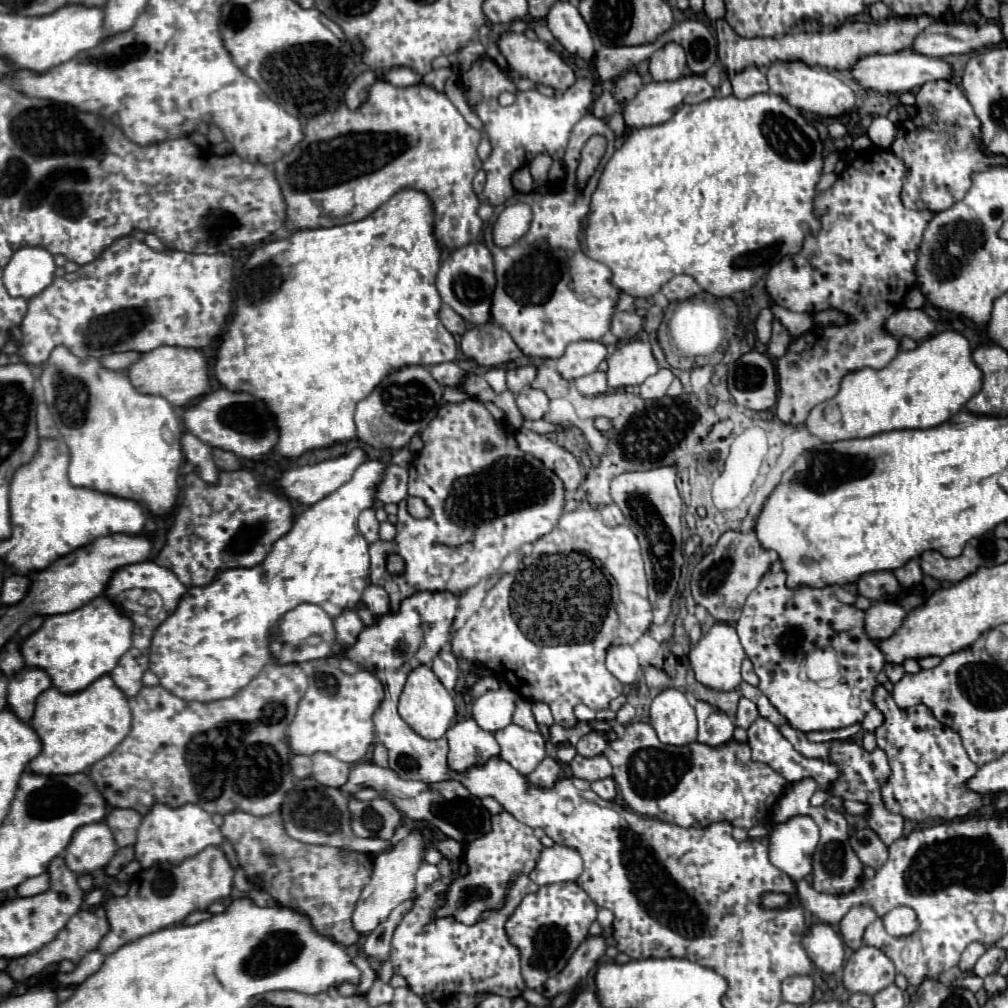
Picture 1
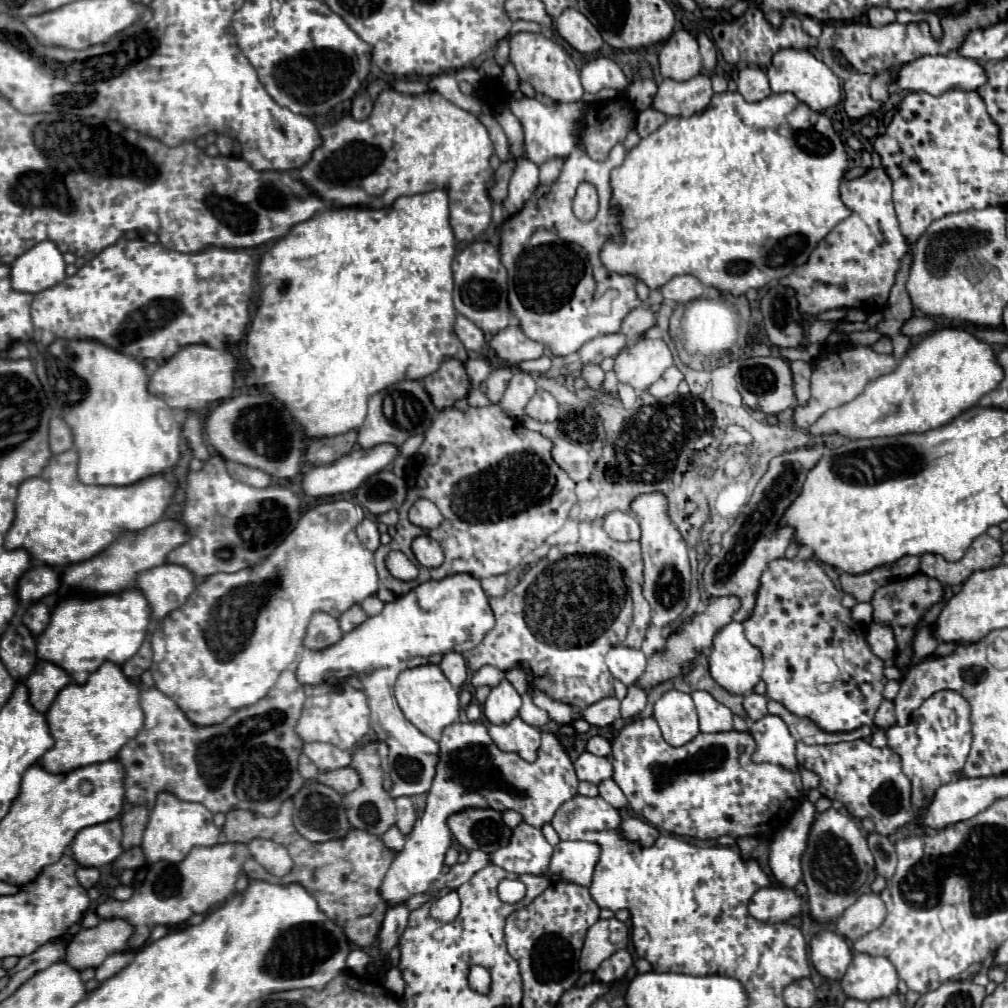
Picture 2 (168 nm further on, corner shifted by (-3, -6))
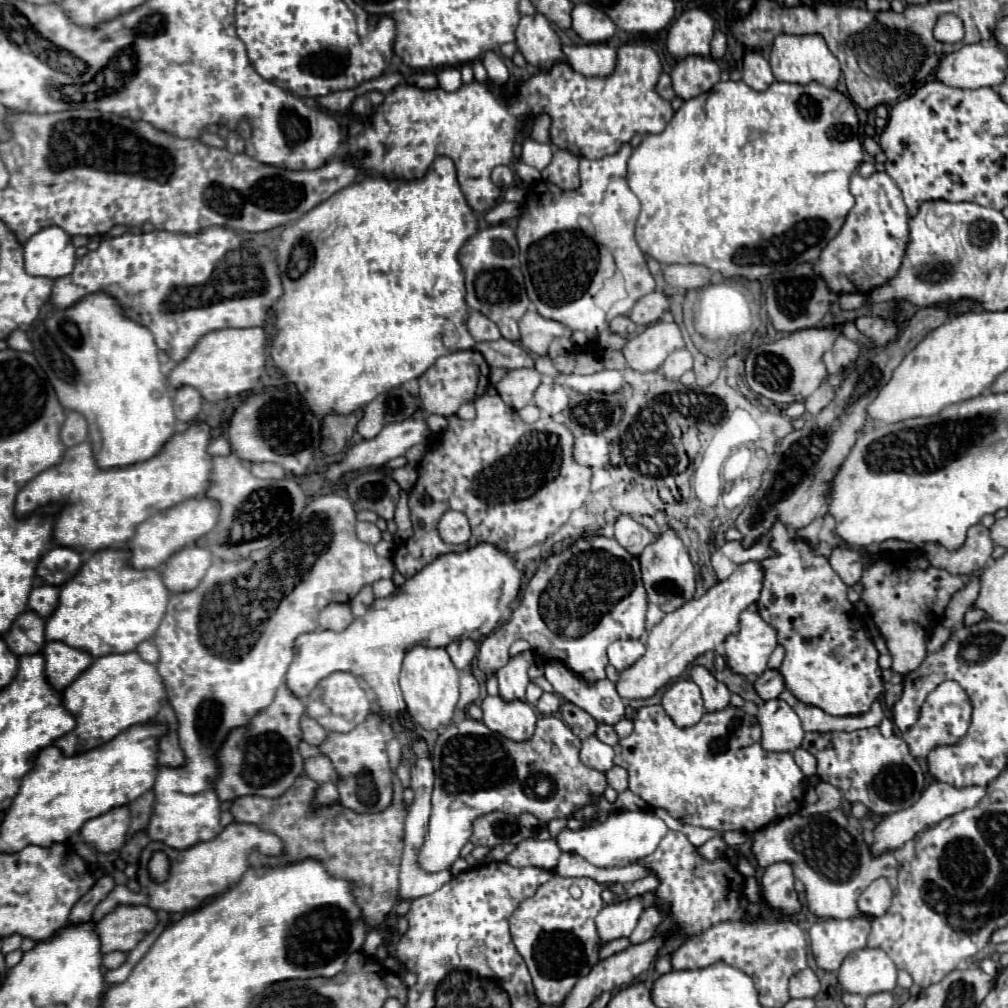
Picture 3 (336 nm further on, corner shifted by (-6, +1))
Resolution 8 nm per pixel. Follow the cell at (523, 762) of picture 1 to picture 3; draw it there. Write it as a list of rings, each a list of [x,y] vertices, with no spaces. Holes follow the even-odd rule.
[[[485,696],[481,700],[483,710],[483,722],[493,732],[499,732],[501,736],[521,742],[529,740],[535,730],[537,714],[535,708],[529,706],[523,700],[503,700],[501,696]]]

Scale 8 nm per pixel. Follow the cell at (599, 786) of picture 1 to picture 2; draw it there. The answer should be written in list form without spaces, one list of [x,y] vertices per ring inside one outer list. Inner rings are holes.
[[[614,779],[602,781],[602,783],[598,785],[598,791],[600,791],[600,797],[602,797],[606,803],[610,803],[612,807],[616,807],[616,809],[624,809],[624,807],[628,805],[622,789],[614,783]]]

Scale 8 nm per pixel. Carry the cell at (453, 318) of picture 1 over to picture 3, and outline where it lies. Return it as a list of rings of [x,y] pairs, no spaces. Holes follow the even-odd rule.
[[[475,310],[469,312],[467,328],[469,328],[471,336],[477,342],[483,342],[483,340],[499,340],[501,338],[501,332],[499,332],[497,324],[491,322],[487,316],[483,316],[481,312],[475,312]]]

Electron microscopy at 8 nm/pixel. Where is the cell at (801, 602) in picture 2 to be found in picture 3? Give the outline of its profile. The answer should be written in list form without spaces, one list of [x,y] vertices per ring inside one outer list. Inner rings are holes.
[[[777,520],[769,536],[779,556],[761,562],[765,580],[757,608],[777,630],[779,644],[787,650],[779,668],[787,690],[801,702],[817,706],[831,716],[865,714],[883,696],[885,686],[877,664],[879,652],[867,636],[861,616],[847,600],[843,580],[839,580],[827,558],[813,554],[803,540],[793,540],[783,522]],[[835,648],[841,648],[839,656],[831,656]]]

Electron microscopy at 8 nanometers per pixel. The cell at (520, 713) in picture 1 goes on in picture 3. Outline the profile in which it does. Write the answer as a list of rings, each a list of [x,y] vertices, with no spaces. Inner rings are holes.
[[[543,692],[543,696],[537,702],[537,710],[541,714],[557,714],[559,706],[561,706],[561,698],[557,694],[551,694],[551,692]]]

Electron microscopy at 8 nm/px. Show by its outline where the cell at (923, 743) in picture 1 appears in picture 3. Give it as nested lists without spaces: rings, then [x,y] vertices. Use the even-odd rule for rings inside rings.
[[[947,680],[943,684],[939,684],[925,700],[923,708],[921,708],[921,716],[917,720],[917,724],[903,732],[903,740],[909,744],[911,748],[911,754],[913,756],[927,756],[929,750],[933,750],[935,746],[941,746],[941,744],[955,744],[969,728],[969,722],[971,722],[971,702],[969,702],[969,696],[965,694],[965,690]]]

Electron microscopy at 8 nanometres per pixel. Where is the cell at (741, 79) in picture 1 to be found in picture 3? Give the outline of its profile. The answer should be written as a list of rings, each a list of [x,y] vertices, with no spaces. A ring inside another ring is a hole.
[[[747,52],[743,58],[743,82],[753,90],[767,90],[775,82],[769,62],[759,52]]]

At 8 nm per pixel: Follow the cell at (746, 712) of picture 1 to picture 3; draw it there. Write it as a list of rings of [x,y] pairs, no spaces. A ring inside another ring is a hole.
[[[765,670],[763,676],[755,680],[755,690],[763,700],[773,700],[785,690],[785,682],[779,670]]]

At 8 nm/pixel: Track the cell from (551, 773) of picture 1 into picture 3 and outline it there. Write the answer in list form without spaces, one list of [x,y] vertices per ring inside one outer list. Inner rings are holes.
[[[541,716],[537,720],[535,734],[531,740],[513,742],[505,736],[489,730],[483,722],[473,718],[463,718],[453,722],[435,742],[433,748],[433,768],[435,768],[435,786],[433,786],[433,812],[429,830],[425,834],[425,842],[419,850],[419,864],[425,872],[441,872],[449,870],[451,864],[459,858],[461,848],[469,842],[473,832],[473,822],[479,816],[489,812],[507,812],[513,816],[521,816],[529,812],[537,816],[541,822],[549,822],[555,818],[571,818],[573,812],[585,808],[587,804],[597,804],[607,788],[607,780],[603,772],[587,768],[579,760],[581,740],[571,732],[571,728],[559,716]]]

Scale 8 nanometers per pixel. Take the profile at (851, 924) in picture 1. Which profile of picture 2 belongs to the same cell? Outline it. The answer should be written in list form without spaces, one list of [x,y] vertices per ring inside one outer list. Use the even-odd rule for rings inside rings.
[[[864,893],[836,921],[836,931],[848,941],[856,943],[856,939],[876,929],[884,921],[884,917],[886,917],[886,907],[884,901],[878,897],[878,893]]]

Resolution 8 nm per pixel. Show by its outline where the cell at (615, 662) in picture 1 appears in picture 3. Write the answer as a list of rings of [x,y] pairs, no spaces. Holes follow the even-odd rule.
[[[617,640],[609,646],[607,654],[609,664],[613,664],[617,670],[625,670],[645,654],[645,646],[641,640]]]

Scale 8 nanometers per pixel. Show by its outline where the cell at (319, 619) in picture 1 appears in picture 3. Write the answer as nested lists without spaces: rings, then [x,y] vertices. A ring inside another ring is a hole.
[[[329,604],[319,614],[319,624],[323,630],[343,632],[355,620],[349,604]]]

